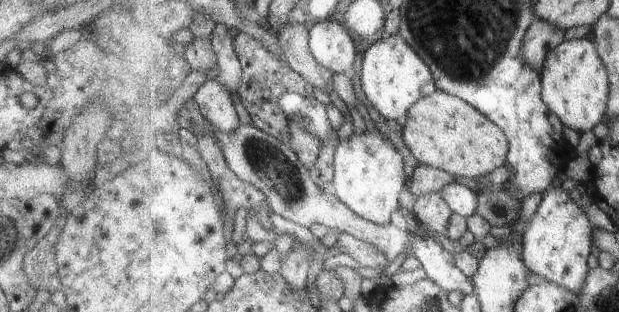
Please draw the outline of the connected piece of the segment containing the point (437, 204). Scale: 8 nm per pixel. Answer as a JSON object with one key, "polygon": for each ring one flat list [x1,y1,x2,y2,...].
{"polygon":[[441,192,428,193,417,198,414,206,414,212,417,219,423,222,429,232,433,234,446,234,450,227,450,219,452,219,451,204]]}

